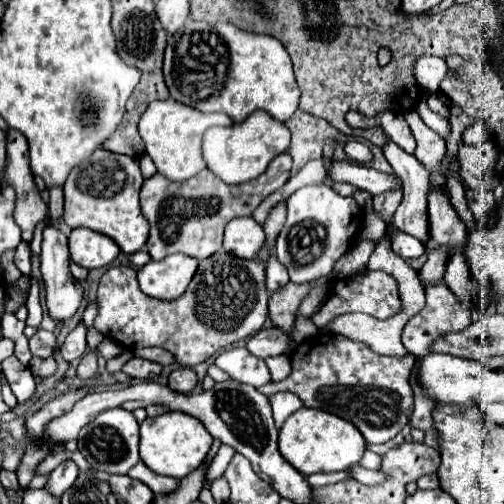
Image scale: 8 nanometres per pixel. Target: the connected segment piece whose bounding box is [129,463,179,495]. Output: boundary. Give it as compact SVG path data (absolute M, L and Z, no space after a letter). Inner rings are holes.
M137 463L131 471L129 471L129 477L133 477L133 479L139 479L139 481L143 481L153 493L157 493L157 495L169 495L169 493L173 493L177 487L179 487L179 479L175 479L175 477L165 477L165 475L157 475L157 473L153 473L151 469L147 469L145 465L141 465L141 463Z

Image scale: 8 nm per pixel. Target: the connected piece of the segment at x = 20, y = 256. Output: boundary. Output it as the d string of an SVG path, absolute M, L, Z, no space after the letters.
M25 241L19 243L17 253L15 253L15 265L25 277L31 275L31 249L29 249L29 243L25 243Z

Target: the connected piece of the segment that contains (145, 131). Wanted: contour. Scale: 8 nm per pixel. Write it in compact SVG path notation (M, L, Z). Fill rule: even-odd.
M175 99L151 101L147 111L139 121L139 133L145 141L145 153L157 165L157 171L171 181L187 181L207 167L201 155L203 133L213 125L233 125L225 113L201 113L189 105L183 105Z

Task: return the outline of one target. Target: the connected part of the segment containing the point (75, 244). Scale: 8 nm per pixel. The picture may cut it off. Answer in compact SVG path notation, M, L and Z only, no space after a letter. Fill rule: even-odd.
M79 227L73 229L69 235L69 251L71 251L71 259L77 265L85 269L99 269L111 265L121 249L109 237Z

